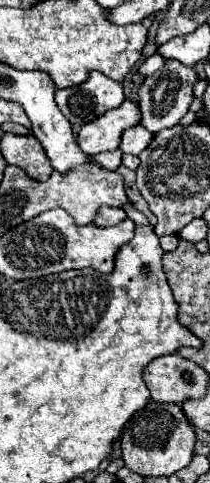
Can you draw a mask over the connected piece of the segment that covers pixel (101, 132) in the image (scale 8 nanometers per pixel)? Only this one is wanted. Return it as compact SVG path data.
M125 100L119 108L107 110L107 114L85 124L77 134L77 144L89 156L95 156L105 150L115 150L119 148L123 130L139 124L139 120L139 106L131 100Z

